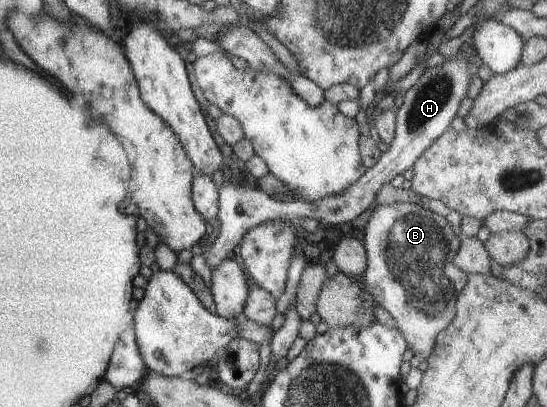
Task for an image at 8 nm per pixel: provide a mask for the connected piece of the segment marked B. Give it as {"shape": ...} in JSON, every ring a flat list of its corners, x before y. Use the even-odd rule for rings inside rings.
{"shape":[[413,203,376,205,367,223,363,224,363,237,367,267,363,277,359,279,361,287,369,291,373,299,391,314,414,355,421,359,427,358,435,347,439,332,453,321,457,296,468,281,468,275,455,267,454,263,461,239,445,217]]}

